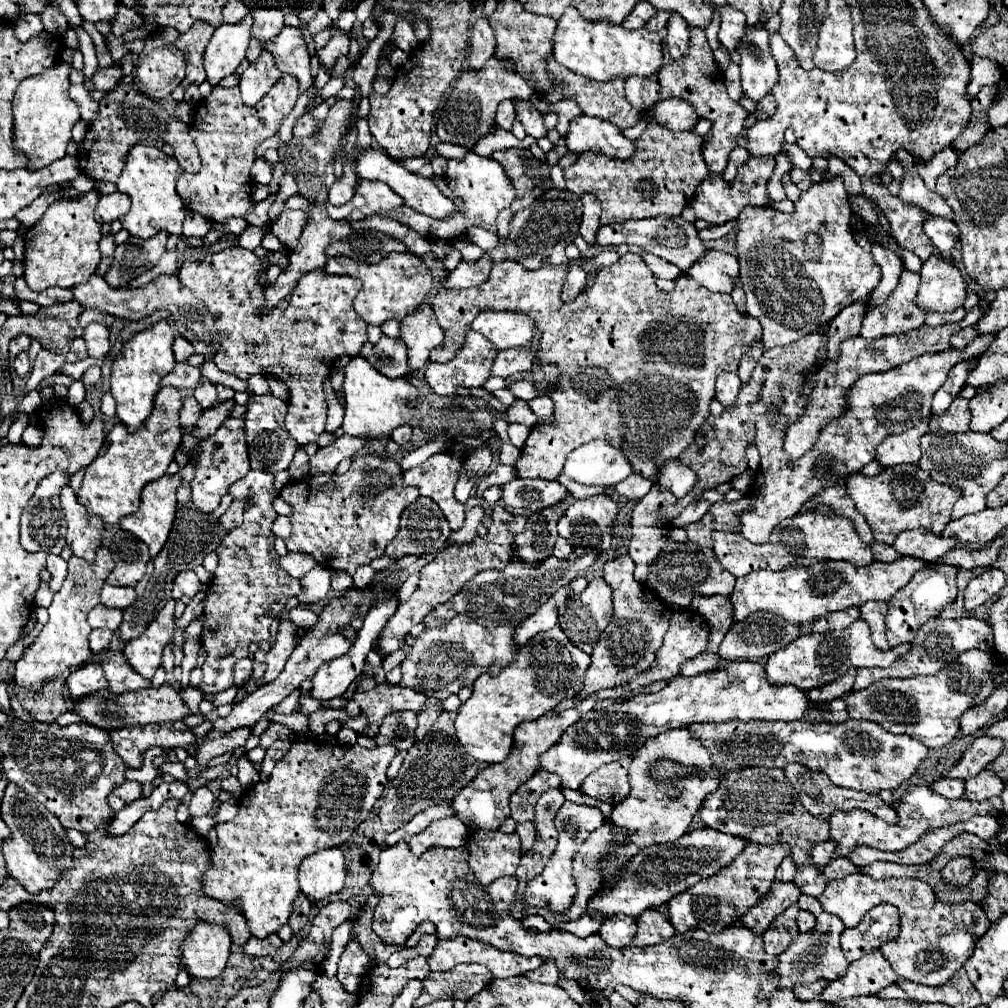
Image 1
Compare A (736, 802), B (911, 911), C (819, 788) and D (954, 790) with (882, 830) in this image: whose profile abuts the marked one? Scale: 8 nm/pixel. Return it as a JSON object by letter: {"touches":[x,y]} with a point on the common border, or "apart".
{"A":{"touches":[829,828]},"B":"apart","C":{"touches":[866,811]},"D":{"touches":[943,795]}}

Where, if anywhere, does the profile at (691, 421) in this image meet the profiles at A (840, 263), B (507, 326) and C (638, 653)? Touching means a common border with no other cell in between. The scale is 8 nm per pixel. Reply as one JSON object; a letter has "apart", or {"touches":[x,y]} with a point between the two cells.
{"A":{"touches":[759,322]},"B":{"touches":[512,311]},"C":{"touches":[633,569]}}

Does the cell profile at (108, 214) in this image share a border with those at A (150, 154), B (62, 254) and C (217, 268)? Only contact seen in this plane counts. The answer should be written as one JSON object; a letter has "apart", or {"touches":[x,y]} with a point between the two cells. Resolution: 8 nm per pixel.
{"A":{"touches":[130,202]},"B":{"touches":[95,209]},"C":"apart"}

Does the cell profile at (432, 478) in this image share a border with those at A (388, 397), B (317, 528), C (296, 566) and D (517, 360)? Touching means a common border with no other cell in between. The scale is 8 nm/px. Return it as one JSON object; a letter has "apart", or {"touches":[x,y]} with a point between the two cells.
{"A":"apart","B":{"touches":[410,485]},"C":"apart","D":"apart"}

